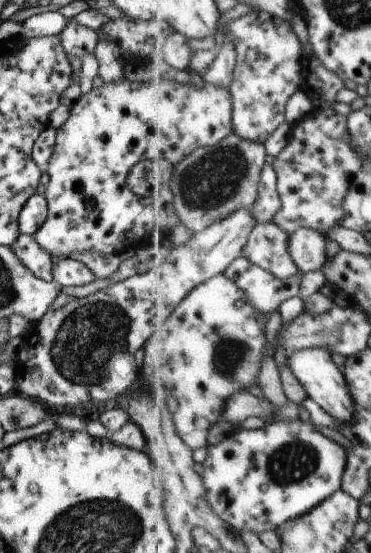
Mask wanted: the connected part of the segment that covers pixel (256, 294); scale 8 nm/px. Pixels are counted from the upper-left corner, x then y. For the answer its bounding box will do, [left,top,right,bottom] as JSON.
[225,256,304,319]

